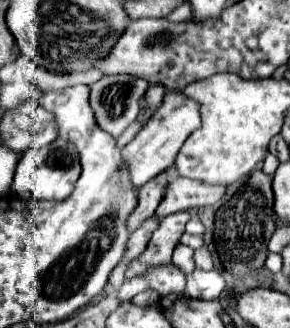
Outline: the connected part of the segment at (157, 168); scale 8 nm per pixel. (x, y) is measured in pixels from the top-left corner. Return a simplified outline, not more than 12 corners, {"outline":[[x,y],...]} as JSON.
{"outline":[[167,93],[121,151],[131,185],[175,165],[201,125],[197,103]]}

